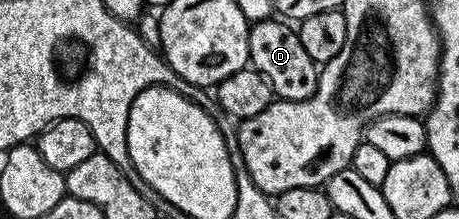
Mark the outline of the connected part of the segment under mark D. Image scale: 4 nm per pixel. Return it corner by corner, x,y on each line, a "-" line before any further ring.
278,18
253,21
248,34
248,54
249,67
256,69
269,82
277,99
300,102
312,98
318,85
320,68
312,58
308,58
297,31
289,23

